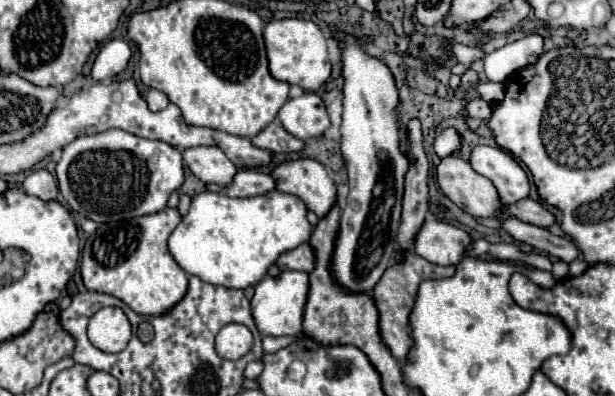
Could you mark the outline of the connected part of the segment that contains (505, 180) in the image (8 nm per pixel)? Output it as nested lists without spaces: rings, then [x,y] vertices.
[[[476,146],[470,156],[472,168],[490,178],[500,192],[504,204],[514,204],[528,196],[530,182],[524,168],[514,160],[512,154],[498,146]]]

